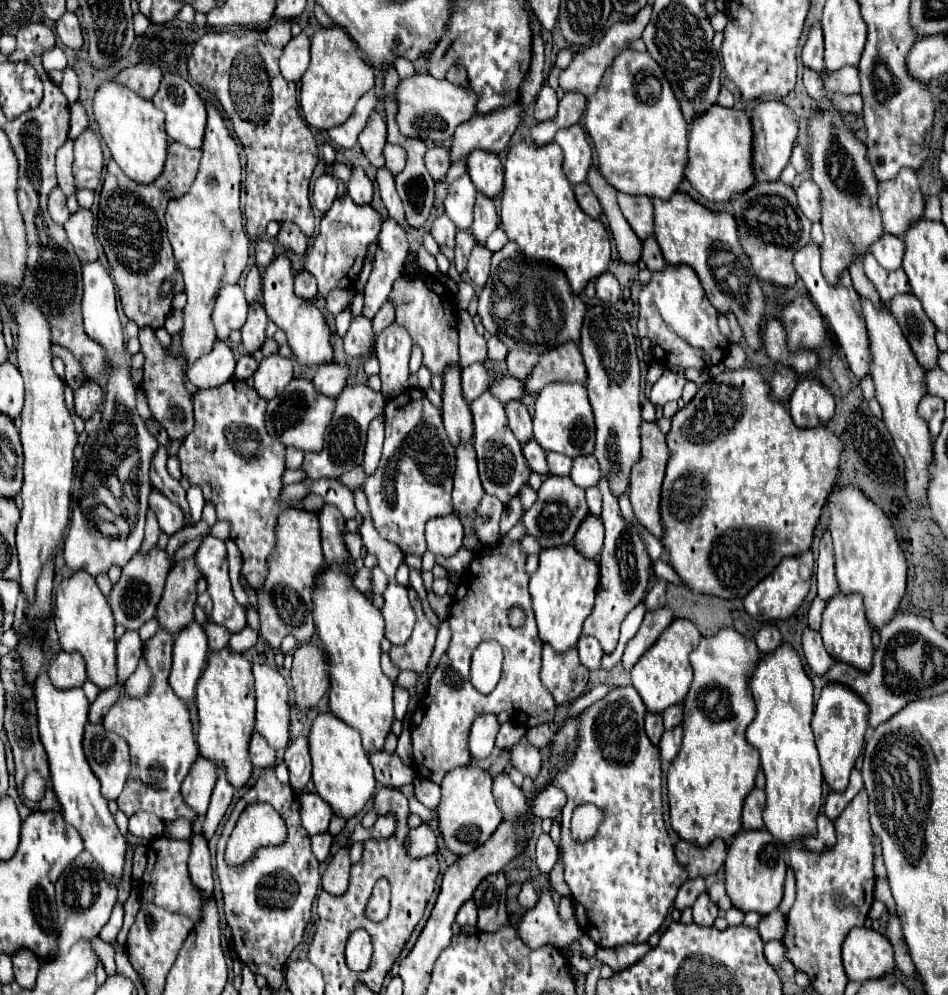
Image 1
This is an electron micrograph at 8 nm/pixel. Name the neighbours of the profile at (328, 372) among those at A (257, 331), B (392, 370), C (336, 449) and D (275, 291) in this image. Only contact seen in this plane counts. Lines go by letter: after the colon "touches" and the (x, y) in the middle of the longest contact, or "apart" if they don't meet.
A: apart
B: apart
C: touches (342, 390)
D: touches (326, 362)

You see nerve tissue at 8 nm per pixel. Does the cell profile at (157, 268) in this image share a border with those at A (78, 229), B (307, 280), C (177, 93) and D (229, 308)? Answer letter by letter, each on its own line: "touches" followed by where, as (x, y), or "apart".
A: touches (95, 231)
B: apart
C: touches (185, 144)
D: apart

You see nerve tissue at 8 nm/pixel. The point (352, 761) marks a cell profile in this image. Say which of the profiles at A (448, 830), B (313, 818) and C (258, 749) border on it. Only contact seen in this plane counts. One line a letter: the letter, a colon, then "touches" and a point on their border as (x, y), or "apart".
A: apart
B: touches (324, 801)
C: apart

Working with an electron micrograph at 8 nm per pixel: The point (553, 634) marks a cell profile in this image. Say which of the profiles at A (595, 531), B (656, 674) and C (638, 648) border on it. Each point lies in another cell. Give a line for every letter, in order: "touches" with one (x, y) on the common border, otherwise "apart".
A: touches (582, 554)
B: apart
C: apart

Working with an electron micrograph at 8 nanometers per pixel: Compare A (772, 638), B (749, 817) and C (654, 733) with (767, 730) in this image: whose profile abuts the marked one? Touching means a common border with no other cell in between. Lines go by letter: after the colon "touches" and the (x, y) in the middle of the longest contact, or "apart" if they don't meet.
A: touches (773, 651)
B: touches (763, 808)
C: apart

